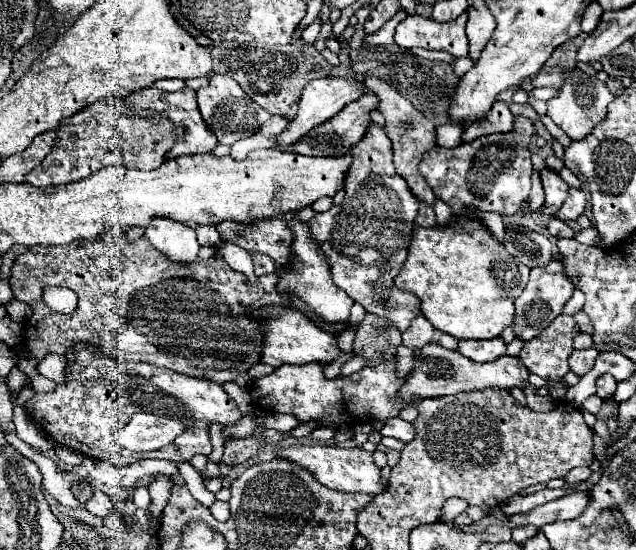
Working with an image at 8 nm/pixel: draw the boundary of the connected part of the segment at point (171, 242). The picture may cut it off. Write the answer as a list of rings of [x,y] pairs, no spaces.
[[[154,218],[144,236],[174,264],[190,264],[198,256],[196,232],[170,218]]]

